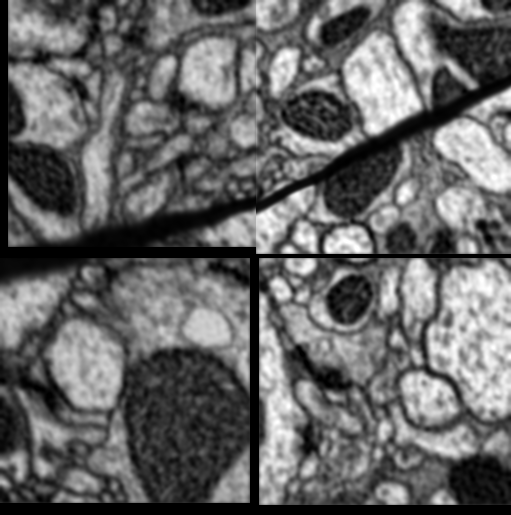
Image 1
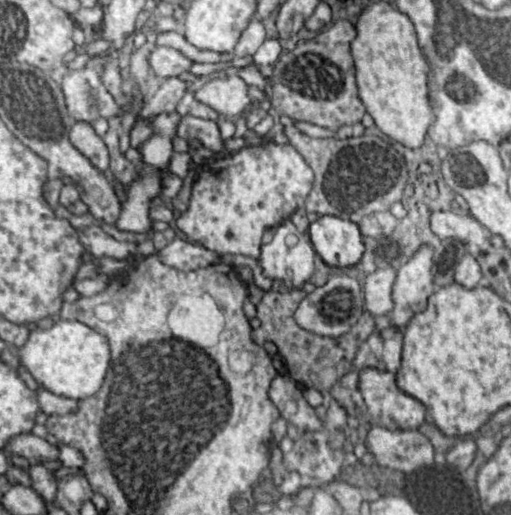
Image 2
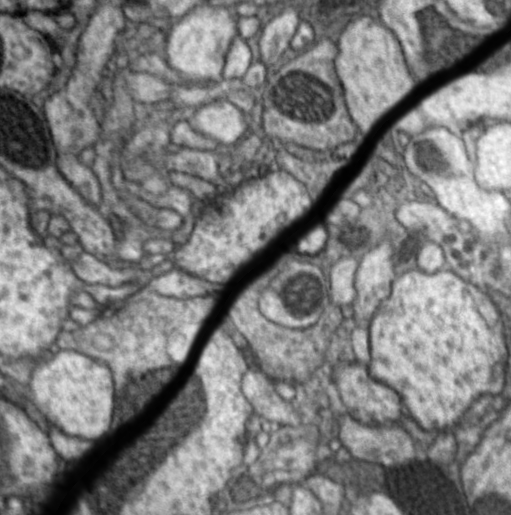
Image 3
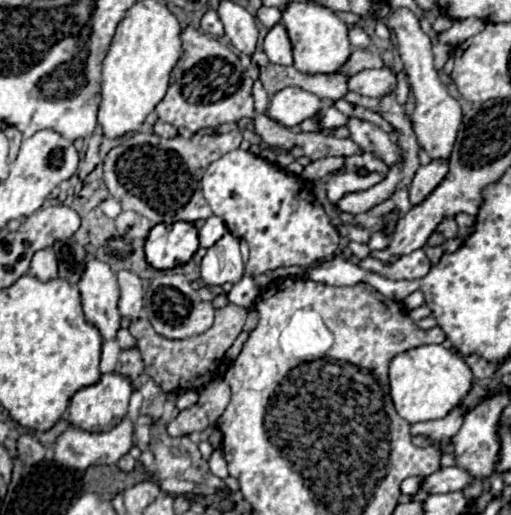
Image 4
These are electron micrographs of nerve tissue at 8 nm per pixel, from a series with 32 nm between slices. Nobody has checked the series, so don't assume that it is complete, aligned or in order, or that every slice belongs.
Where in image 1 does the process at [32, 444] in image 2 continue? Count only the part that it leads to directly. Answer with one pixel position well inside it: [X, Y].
[82, 482]

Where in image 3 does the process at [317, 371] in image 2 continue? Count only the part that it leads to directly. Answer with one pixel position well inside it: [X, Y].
[291, 356]

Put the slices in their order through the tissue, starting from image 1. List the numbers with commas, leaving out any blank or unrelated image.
1, 4, 3, 2

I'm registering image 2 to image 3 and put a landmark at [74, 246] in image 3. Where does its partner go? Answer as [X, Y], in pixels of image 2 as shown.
[82, 218]

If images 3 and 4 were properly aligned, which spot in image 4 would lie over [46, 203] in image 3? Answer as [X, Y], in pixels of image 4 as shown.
[459, 203]

